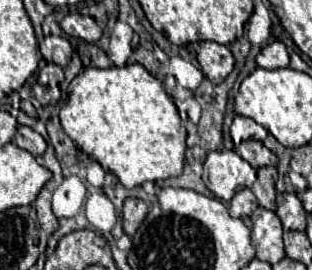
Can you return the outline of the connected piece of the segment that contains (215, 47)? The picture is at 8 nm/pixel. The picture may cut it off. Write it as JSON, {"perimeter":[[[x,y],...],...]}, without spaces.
{"perimeter":[[[202,42],[198,52],[200,70],[212,84],[222,84],[224,78],[234,68],[234,56],[228,50],[228,46],[216,44],[216,42]]]}

